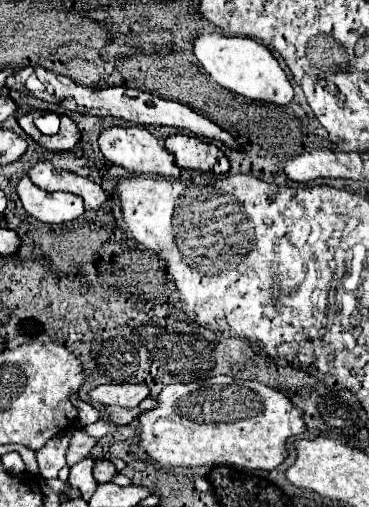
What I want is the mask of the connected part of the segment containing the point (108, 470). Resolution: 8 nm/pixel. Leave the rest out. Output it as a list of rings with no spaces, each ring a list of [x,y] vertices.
[[[98,460],[96,466],[94,466],[94,478],[98,482],[112,482],[112,478],[116,476],[116,466],[108,460]]]

